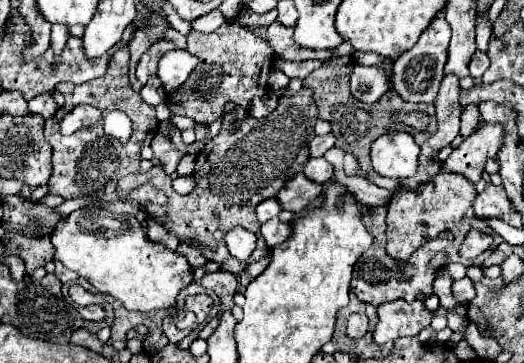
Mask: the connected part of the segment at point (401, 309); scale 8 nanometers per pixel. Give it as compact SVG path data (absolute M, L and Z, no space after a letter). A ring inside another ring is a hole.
M402 299L382 303L378 307L378 325L374 329L374 341L384 345L386 341L394 341L400 337L418 335L426 325L430 325L432 317L446 315L447 310L439 307L435 311L428 311L422 301L406 303Z

